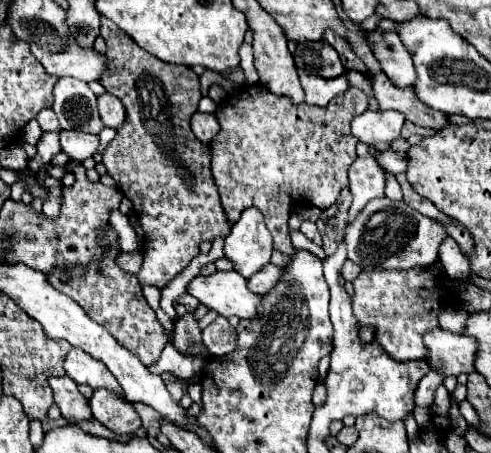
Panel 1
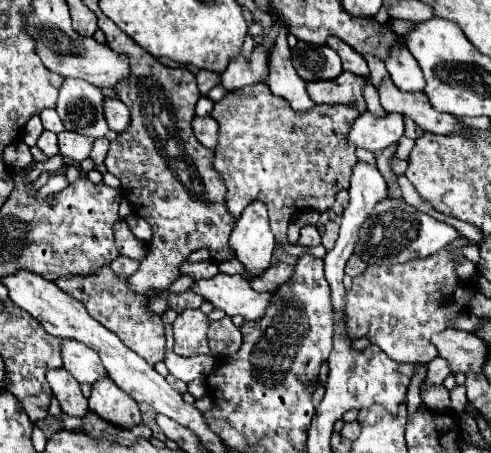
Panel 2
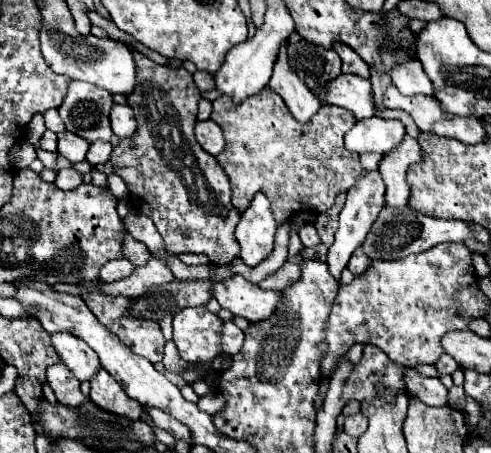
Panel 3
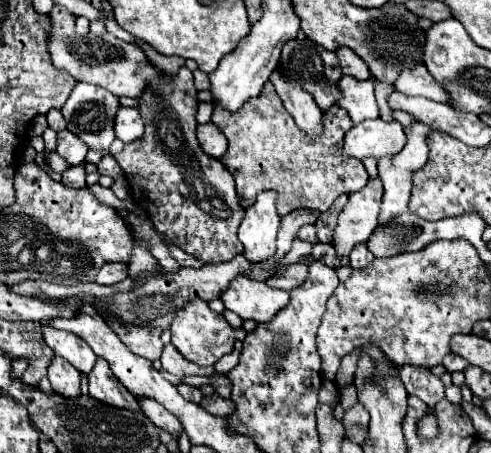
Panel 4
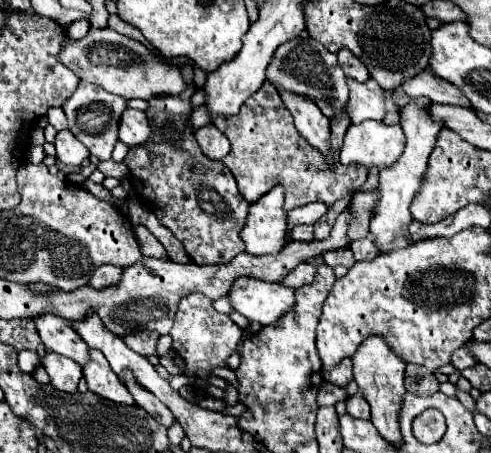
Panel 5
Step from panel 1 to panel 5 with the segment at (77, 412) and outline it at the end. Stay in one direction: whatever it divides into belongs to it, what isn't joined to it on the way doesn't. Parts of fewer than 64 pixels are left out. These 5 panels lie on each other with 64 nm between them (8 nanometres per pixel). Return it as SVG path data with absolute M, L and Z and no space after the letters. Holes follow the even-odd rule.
M46 352L42 366L48 372L54 388L62 392L76 392L76 386L82 378L82 368L74 360L68 360L56 352Z

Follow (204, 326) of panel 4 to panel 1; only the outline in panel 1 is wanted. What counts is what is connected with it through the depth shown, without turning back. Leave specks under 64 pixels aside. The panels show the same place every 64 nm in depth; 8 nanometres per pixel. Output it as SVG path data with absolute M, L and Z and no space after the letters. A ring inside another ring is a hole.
M188 312L186 316L174 322L174 342L172 344L182 354L186 354L192 344L202 344L202 330L198 326L198 320L194 318L194 312Z

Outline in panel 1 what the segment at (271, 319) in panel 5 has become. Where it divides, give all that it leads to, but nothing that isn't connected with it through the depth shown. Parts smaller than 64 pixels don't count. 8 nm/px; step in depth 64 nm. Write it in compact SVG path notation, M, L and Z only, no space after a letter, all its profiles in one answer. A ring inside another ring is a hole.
M216 272L212 276L196 276L188 284L188 294L198 298L206 308L216 310L220 316L256 318L262 302L260 294L254 294L246 286L246 278L238 272Z

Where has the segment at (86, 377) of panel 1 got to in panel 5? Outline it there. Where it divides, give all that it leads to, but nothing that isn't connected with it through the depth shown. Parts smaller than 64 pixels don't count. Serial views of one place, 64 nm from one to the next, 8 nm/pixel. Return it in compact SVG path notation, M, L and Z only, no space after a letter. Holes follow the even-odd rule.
M42 314L40 318L34 318L34 322L42 338L42 344L48 350L68 356L80 366L88 362L88 344L80 340L80 336L74 332L68 320L60 320L60 316L52 316L52 314Z

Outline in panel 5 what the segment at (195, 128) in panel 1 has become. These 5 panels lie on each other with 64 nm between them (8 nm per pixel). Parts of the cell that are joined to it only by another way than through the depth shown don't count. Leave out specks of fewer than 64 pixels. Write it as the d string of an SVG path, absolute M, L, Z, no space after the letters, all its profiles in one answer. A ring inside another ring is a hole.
M208 124L200 130L196 130L194 136L196 136L204 156L208 156L210 160L222 160L230 152L230 140L214 124Z

